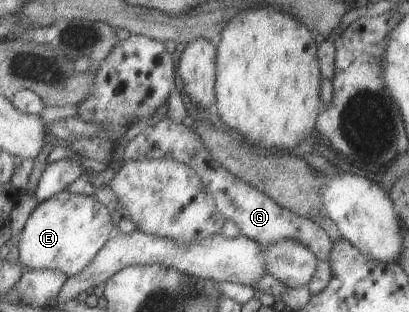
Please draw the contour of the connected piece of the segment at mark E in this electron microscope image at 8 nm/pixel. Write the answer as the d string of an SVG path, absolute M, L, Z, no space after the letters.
M64 189L39 202L23 224L18 243L18 261L29 270L56 269L66 277L79 273L114 233L108 206L94 197Z

